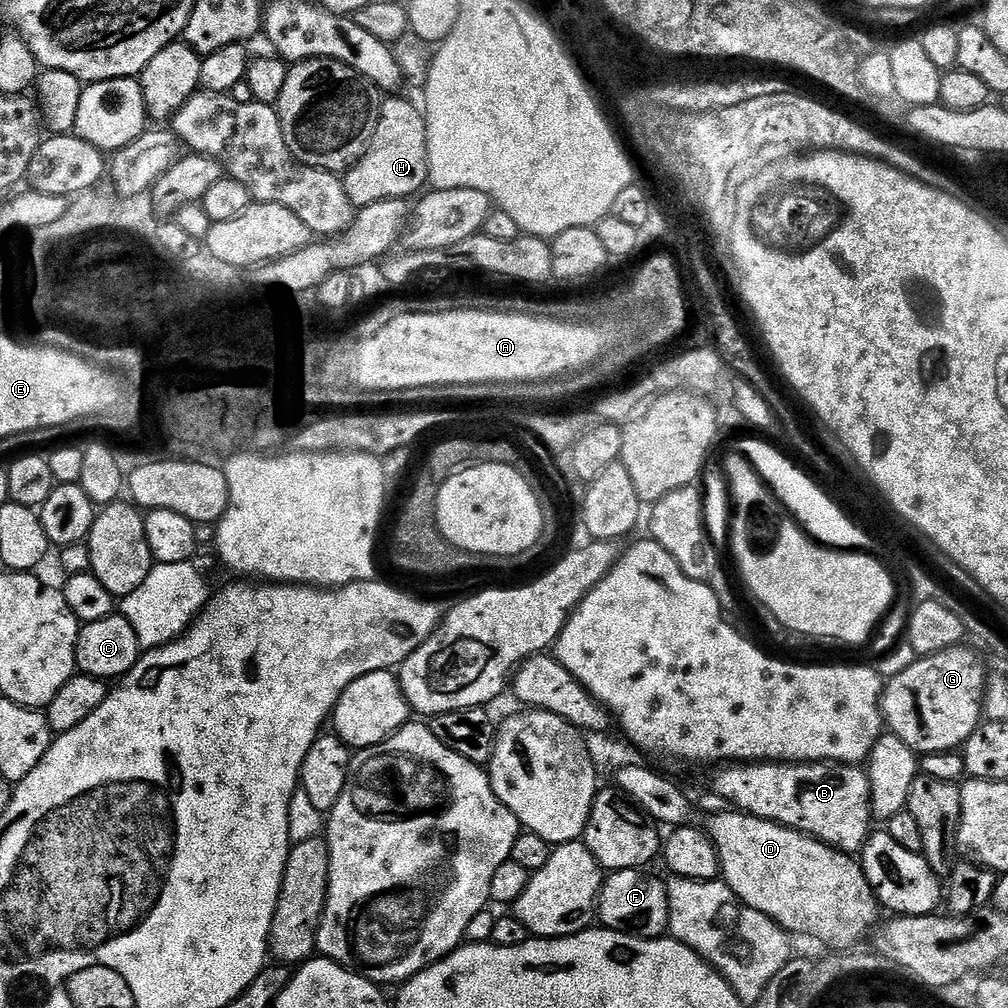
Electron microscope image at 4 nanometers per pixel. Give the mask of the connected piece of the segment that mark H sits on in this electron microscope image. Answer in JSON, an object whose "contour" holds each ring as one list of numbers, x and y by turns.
{"contour":[[400,96,385,99,372,147,357,164,347,169,344,183,356,206,412,198,420,187,425,187,428,184,428,121,425,113]]}

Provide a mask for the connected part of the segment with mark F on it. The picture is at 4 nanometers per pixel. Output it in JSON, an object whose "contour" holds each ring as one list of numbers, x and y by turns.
{"contour":[[627,868,612,872,605,879,600,892,598,920,605,928,631,930,633,933,649,938,660,938,672,926,672,899,669,885,660,881,654,873,644,868]]}

